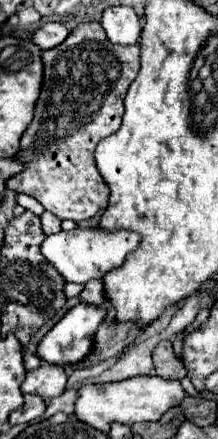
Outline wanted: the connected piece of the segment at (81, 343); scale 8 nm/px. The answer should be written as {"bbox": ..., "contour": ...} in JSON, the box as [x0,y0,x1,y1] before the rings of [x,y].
{"bbox":[37,304,105,366],"contour":[[[77,304],[73,310],[69,310],[49,332],[47,336],[39,342],[37,346],[37,356],[49,364],[55,366],[71,366],[71,364],[79,364],[83,362],[89,354],[91,354],[91,346],[93,346],[93,338],[95,338],[95,330],[97,326],[103,322],[105,318],[105,310],[93,304]]]}

